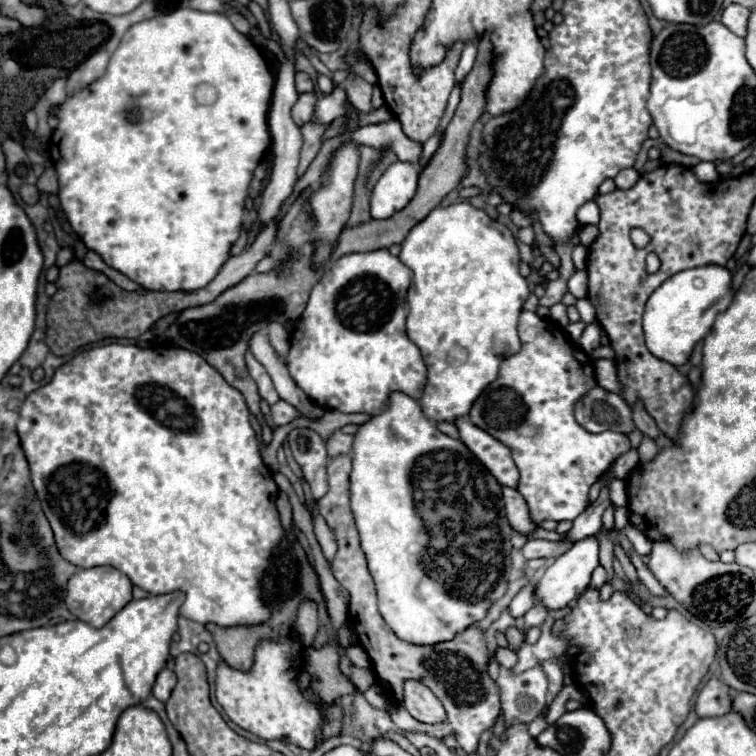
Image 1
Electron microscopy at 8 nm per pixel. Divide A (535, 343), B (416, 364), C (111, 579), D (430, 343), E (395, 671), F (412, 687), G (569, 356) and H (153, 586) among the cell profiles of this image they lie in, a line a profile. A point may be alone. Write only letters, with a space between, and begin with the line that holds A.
A G
B
C
D
E
F
H

